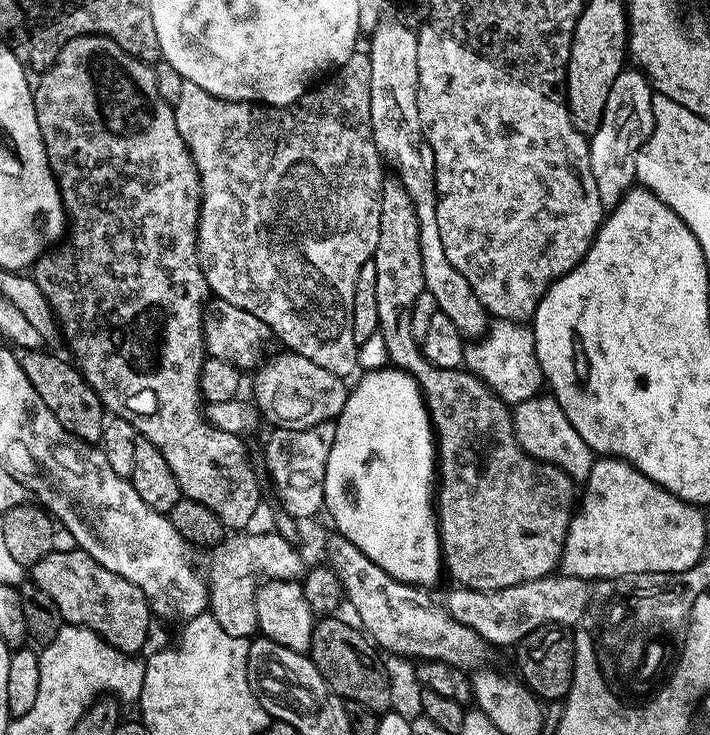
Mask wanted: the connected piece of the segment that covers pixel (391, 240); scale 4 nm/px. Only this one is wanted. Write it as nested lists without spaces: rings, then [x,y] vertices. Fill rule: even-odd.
[[[388,182],[384,185],[384,193],[380,195],[380,225],[378,226],[378,246],[371,258],[371,263],[376,268],[374,278],[374,291],[378,298],[378,322],[380,333],[386,342],[386,354],[388,364],[393,368],[401,368],[409,372],[418,382],[418,386],[424,392],[424,399],[428,401],[428,417],[432,420],[432,427],[436,433],[436,454],[438,457],[438,491],[434,497],[436,519],[440,526],[440,550],[444,554],[444,566],[447,575],[452,575],[457,585],[468,588],[470,591],[496,591],[504,587],[518,586],[519,583],[530,582],[534,579],[542,579],[544,576],[553,575],[560,568],[560,559],[564,557],[564,543],[568,534],[568,527],[574,515],[574,505],[578,500],[578,488],[572,477],[567,476],[561,468],[553,464],[547,464],[541,460],[535,460],[526,450],[522,450],[520,443],[516,441],[516,431],[512,421],[512,408],[504,402],[502,397],[495,392],[484,380],[466,367],[439,368],[434,366],[424,357],[422,344],[414,340],[411,334],[411,316],[414,314],[415,302],[418,296],[426,291],[424,286],[424,270],[422,268],[422,246],[420,245],[420,223],[416,217],[416,208],[412,205],[410,194],[398,182]]]

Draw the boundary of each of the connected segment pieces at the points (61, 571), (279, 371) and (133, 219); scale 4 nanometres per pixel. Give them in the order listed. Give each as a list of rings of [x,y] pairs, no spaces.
[[[76,547],[69,553],[46,554],[46,558],[31,565],[30,580],[54,598],[66,624],[98,632],[107,644],[120,652],[140,654],[143,650],[154,617],[142,590],[134,586],[134,582],[126,582],[126,578],[114,574],[114,570],[106,570],[106,566],[94,562],[81,548]]]
[[[280,350],[271,360],[265,359],[255,369],[256,400],[255,407],[259,415],[264,416],[276,428],[290,430],[306,430],[315,424],[335,421],[342,406],[346,406],[346,398],[350,391],[345,377],[330,374],[330,370],[322,370],[318,362],[310,362],[310,358],[302,358],[297,352]]]
[[[79,36],[66,42],[56,61],[49,68],[43,69],[39,76],[40,81],[35,81],[34,84],[32,101],[48,165],[64,203],[68,227],[66,244],[72,247],[72,252],[49,251],[32,265],[30,277],[45,295],[46,302],[59,321],[62,340],[68,343],[69,350],[76,355],[76,367],[83,374],[84,381],[96,391],[105,409],[112,410],[112,407],[116,407],[115,411],[131,422],[143,439],[154,442],[154,446],[162,450],[162,458],[166,458],[170,470],[174,470],[174,478],[178,478],[180,491],[187,499],[202,502],[202,506],[210,506],[210,510],[214,510],[214,514],[222,518],[225,529],[247,529],[247,524],[255,518],[256,511],[260,508],[260,480],[251,468],[248,448],[241,437],[226,434],[226,430],[218,430],[213,424],[209,424],[207,415],[202,411],[202,373],[206,363],[204,310],[210,299],[210,289],[204,277],[196,242],[196,223],[200,220],[200,175],[186,142],[182,142],[182,134],[178,134],[176,109],[166,102],[166,98],[162,98],[162,94],[158,94],[155,67],[134,58],[129,52],[122,50],[118,42],[105,36]]]

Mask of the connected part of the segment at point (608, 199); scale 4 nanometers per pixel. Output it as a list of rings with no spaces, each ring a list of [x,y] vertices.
[[[623,70],[614,79],[601,124],[588,141],[590,170],[594,174],[594,182],[598,185],[598,198],[606,210],[615,208],[616,203],[636,184],[638,150],[642,150],[642,146],[650,138],[654,126],[654,89],[643,72],[631,71]]]

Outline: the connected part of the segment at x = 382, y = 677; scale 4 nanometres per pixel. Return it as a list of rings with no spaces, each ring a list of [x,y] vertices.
[[[334,615],[315,621],[310,658],[337,696],[345,701],[362,702],[362,706],[371,712],[383,714],[393,707],[392,684],[388,681],[388,672],[376,657],[377,649],[373,641],[355,623],[347,624],[340,619],[339,615]]]

